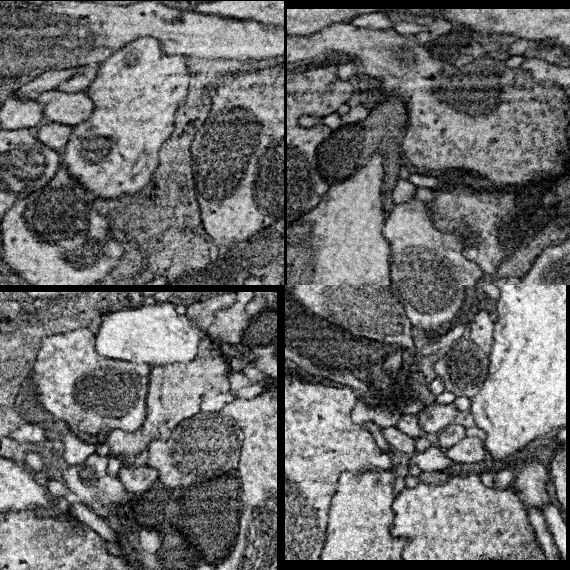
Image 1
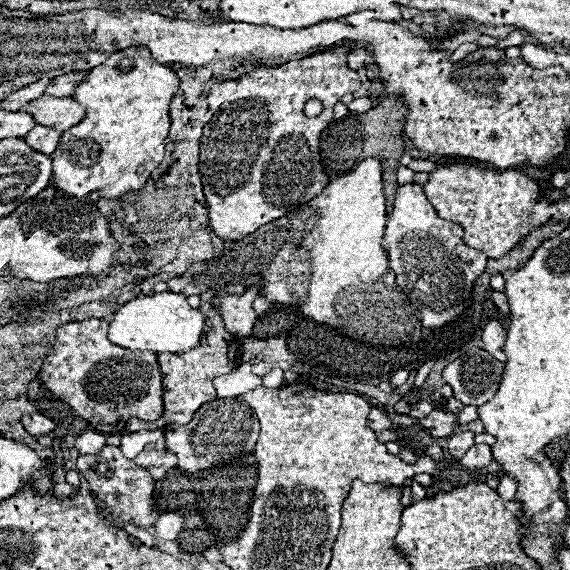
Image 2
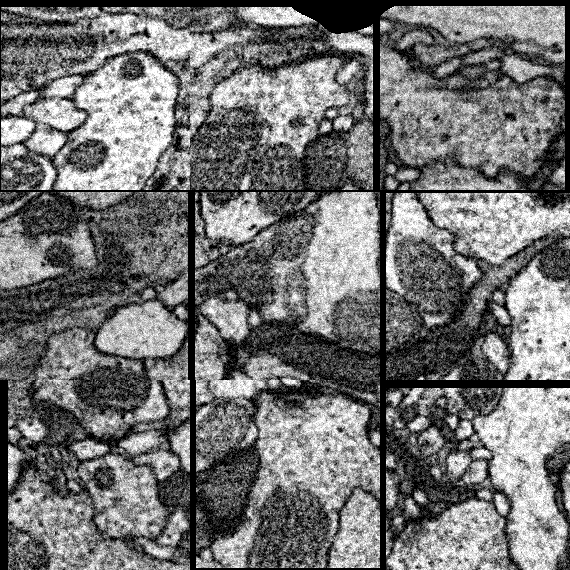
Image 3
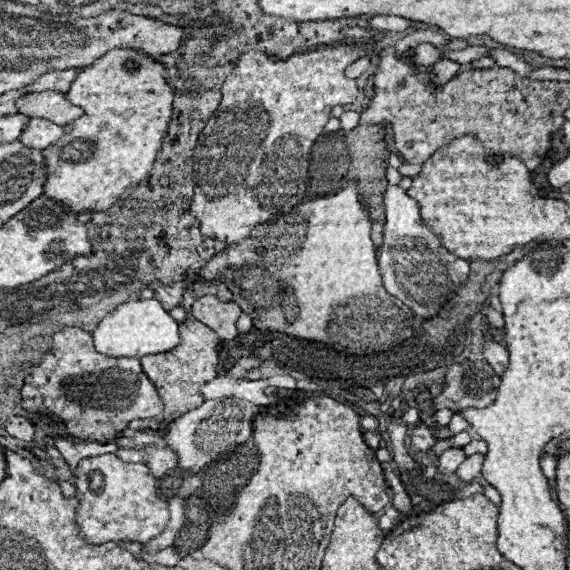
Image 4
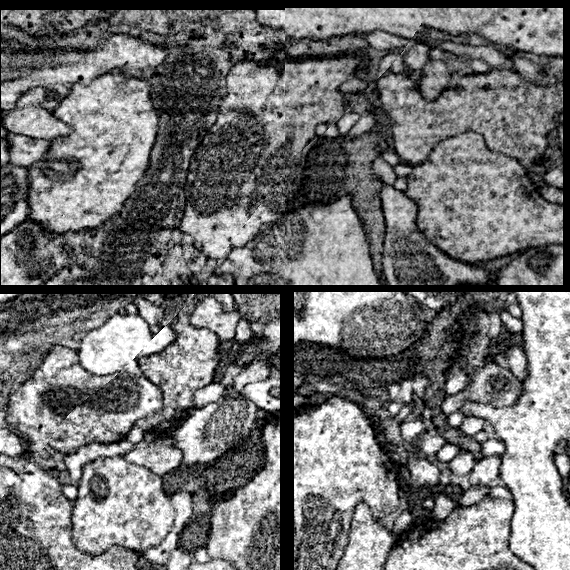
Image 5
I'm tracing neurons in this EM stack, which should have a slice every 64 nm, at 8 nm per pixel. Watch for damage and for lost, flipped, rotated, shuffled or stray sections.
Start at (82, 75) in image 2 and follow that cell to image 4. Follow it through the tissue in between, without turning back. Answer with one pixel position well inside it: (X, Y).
(54, 80)

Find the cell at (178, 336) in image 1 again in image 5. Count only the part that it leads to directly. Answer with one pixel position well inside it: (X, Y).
(125, 343)

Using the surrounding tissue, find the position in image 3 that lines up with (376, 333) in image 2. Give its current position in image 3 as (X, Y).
(374, 340)

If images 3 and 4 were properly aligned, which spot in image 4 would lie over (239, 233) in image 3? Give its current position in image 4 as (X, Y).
(234, 231)

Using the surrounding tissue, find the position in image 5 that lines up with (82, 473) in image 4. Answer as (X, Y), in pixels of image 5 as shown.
(84, 475)

